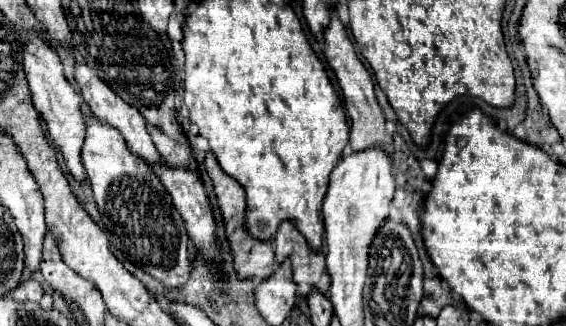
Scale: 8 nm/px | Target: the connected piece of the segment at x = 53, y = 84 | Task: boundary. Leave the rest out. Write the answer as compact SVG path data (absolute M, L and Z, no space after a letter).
M31 35L31 37L25 37L21 41L25 45L23 65L25 65L31 95L33 95L33 105L41 113L41 117L45 119L51 141L61 149L61 155L65 159L69 173L73 175L73 179L81 187L85 187L87 185L87 173L85 173L85 167L81 163L81 147L85 141L85 127L87 125L85 125L85 117L81 113L81 95L75 93L75 89L63 77L63 65L59 61L55 49L45 39Z

